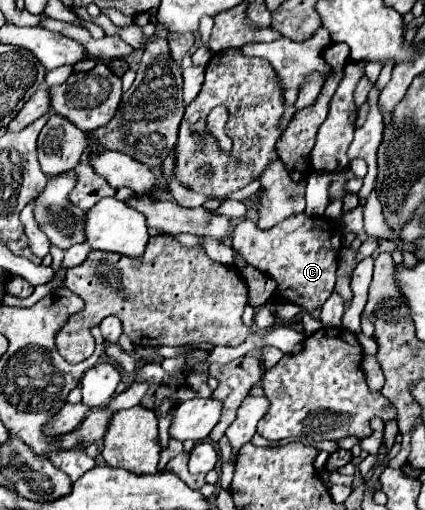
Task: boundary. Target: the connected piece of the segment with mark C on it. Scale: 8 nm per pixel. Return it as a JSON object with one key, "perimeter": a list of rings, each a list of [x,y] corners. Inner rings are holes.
{"perimeter":[[[299,213],[263,231],[245,219],[235,225],[231,241],[235,255],[277,281],[277,299],[291,301],[307,313],[319,309],[335,287],[335,271],[339,267],[339,251],[343,247],[343,227],[337,221]]]}

